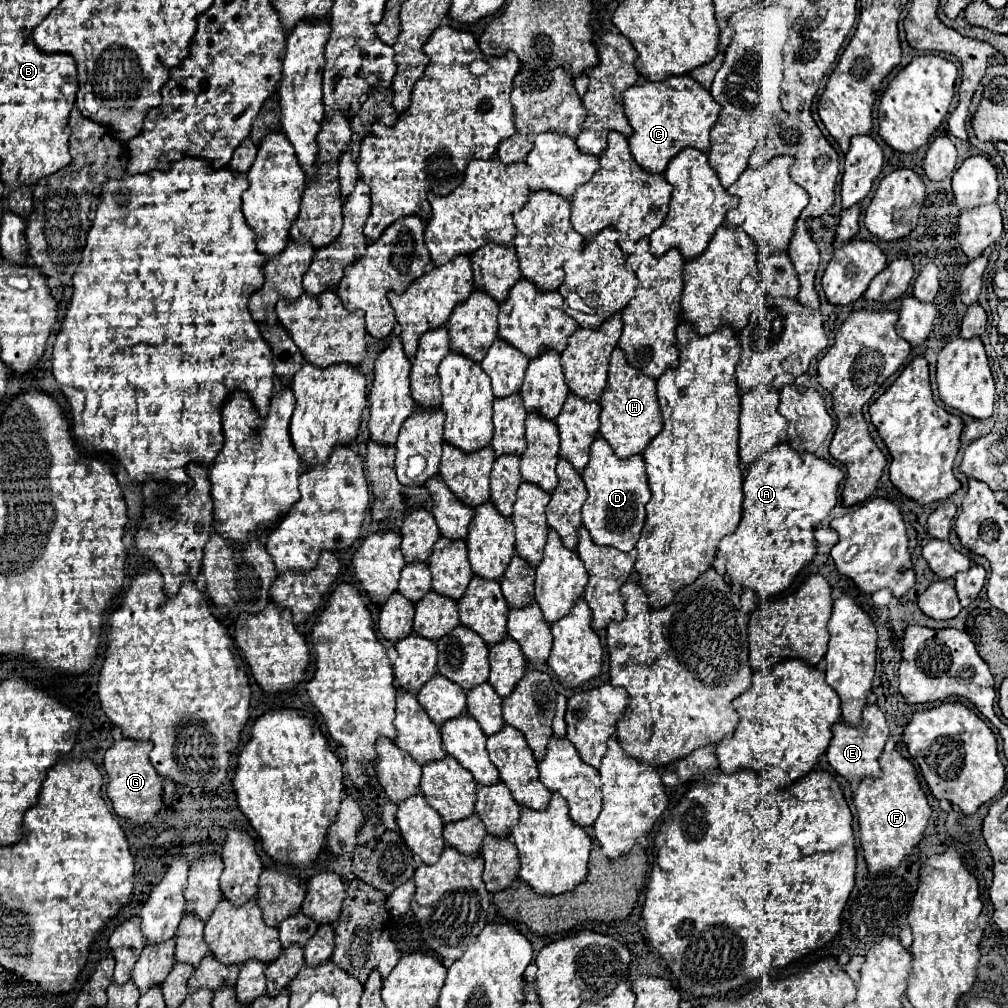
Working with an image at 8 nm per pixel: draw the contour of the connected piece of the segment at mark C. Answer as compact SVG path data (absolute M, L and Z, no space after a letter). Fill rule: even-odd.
M688 74L670 76L662 82L640 80L632 88L624 90L622 106L634 130L628 138L632 156L644 170L660 174L682 148L696 146L702 152L710 150L708 134L722 110L722 106L716 100L712 100L710 92Z

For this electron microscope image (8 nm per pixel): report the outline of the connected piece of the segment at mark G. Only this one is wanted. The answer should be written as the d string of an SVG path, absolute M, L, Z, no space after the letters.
M122 738L114 742L106 754L104 754L104 768L108 772L108 798L114 806L114 812L118 816L130 818L136 824L146 824L152 820L152 816L160 810L162 806L162 776L156 772L152 766L148 754L152 750L150 740L132 740L132 738Z

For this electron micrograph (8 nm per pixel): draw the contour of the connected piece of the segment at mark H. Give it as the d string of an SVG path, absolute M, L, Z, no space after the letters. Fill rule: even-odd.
M616 346L610 356L608 368L608 390L600 396L600 436L608 440L616 456L634 456L640 454L646 444L662 430L662 412L656 398L656 380L632 368L624 356L624 352Z

